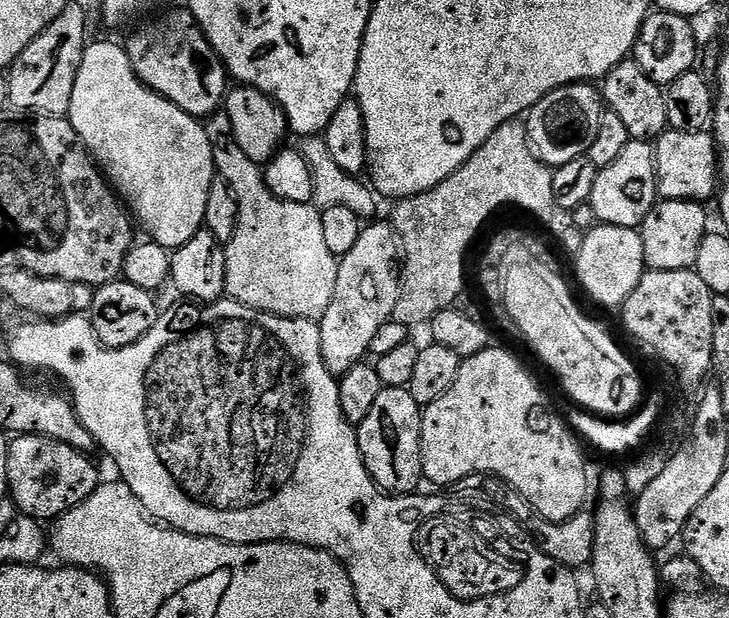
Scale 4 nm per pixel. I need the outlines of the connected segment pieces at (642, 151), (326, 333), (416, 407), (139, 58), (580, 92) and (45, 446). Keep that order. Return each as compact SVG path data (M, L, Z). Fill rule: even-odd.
M632 139L617 161L610 162L610 166L597 171L594 190L588 203L599 223L639 229L646 214L650 214L650 210L658 203L655 147L647 140Z
M372 222L361 227L358 242L354 242L354 250L339 257L334 298L330 298L330 306L318 321L322 358L337 378L369 355L370 342L374 342L378 330L382 330L382 326L392 319L392 311L400 297L402 249L391 223L378 223Z
M386 388L378 394L370 414L356 428L366 470L376 487L389 494L412 494L422 484L420 467L420 417L422 405L414 402L407 388Z
M181 10L162 17L160 24L154 25L153 28L144 28L141 32L134 33L126 40L126 47L134 74L151 92L157 92L162 98L174 102L174 106L178 106L186 114L197 118L211 118L221 111L225 97L230 91L228 70L224 67L220 55L204 37L204 31L200 29L191 12Z
M595 83L567 84L542 98L526 114L526 127L532 149L543 164L555 170L587 156L594 138L598 138L598 126L602 126L602 114L606 105L601 89Z
M17 435L8 446L8 491L11 503L37 522L55 521L83 504L100 487L102 477L91 455L54 438Z

